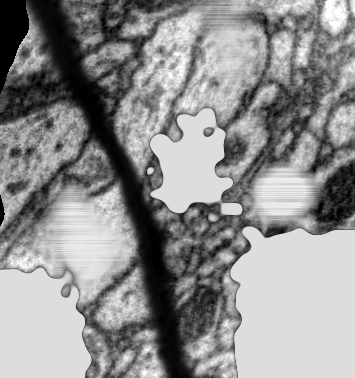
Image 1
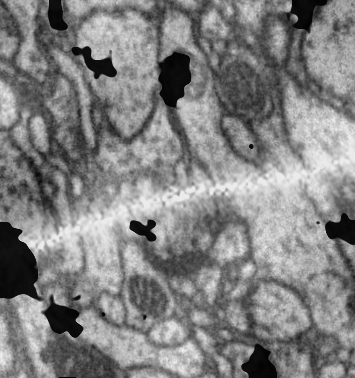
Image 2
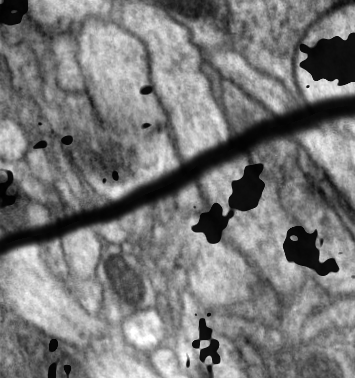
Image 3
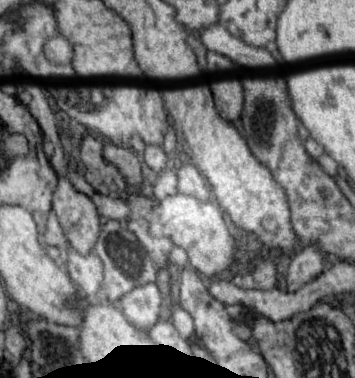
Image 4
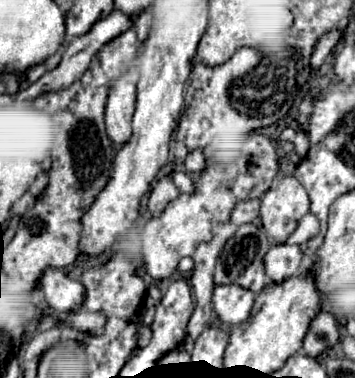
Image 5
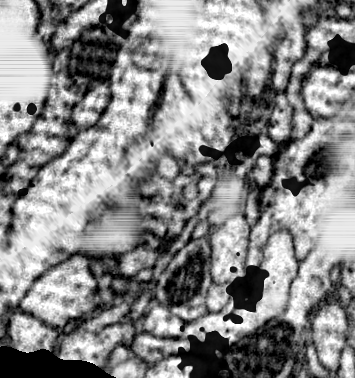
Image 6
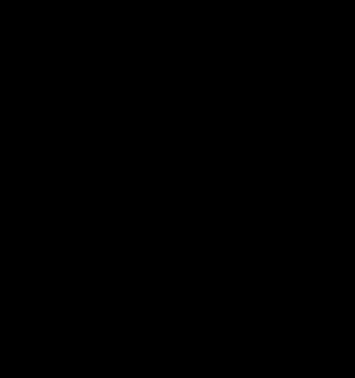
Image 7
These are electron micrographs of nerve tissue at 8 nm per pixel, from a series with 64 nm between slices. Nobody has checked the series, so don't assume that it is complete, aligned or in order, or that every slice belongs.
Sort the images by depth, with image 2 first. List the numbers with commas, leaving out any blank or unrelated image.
2, 6, 1, 3, 4, 5

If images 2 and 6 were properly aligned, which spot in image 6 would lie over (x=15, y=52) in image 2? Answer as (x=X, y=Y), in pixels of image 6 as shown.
(x=307, y=43)

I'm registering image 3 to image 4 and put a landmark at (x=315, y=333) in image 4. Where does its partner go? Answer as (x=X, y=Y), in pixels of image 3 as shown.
(x=315, y=365)

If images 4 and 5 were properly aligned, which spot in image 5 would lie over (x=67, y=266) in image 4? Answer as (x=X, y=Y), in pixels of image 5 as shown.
(x=300, y=258)

